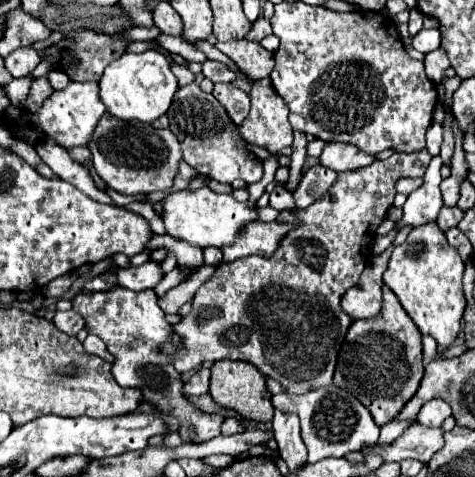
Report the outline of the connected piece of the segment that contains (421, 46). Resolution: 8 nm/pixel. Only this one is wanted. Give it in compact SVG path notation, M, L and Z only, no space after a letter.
M422 29L412 39L412 47L420 53L430 53L440 47L440 31L438 29Z

